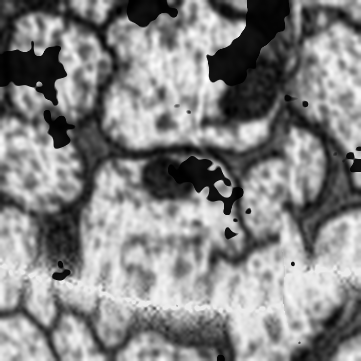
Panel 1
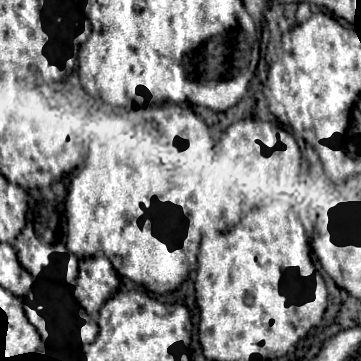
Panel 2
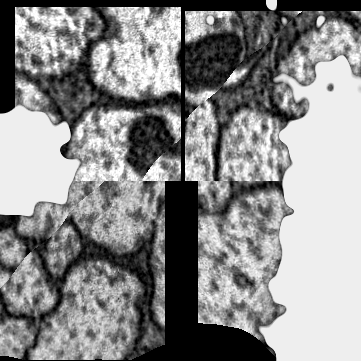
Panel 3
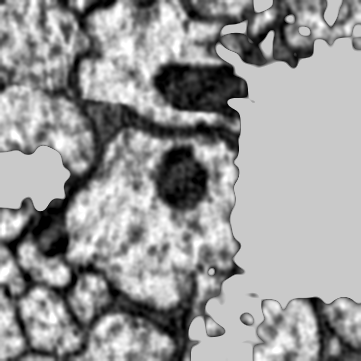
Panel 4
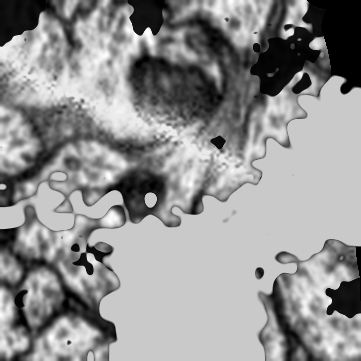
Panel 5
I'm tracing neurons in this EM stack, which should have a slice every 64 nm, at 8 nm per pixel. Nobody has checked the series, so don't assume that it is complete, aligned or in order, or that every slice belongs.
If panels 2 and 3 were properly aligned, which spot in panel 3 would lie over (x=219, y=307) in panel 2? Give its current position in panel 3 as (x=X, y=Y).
(x=208, y=280)

